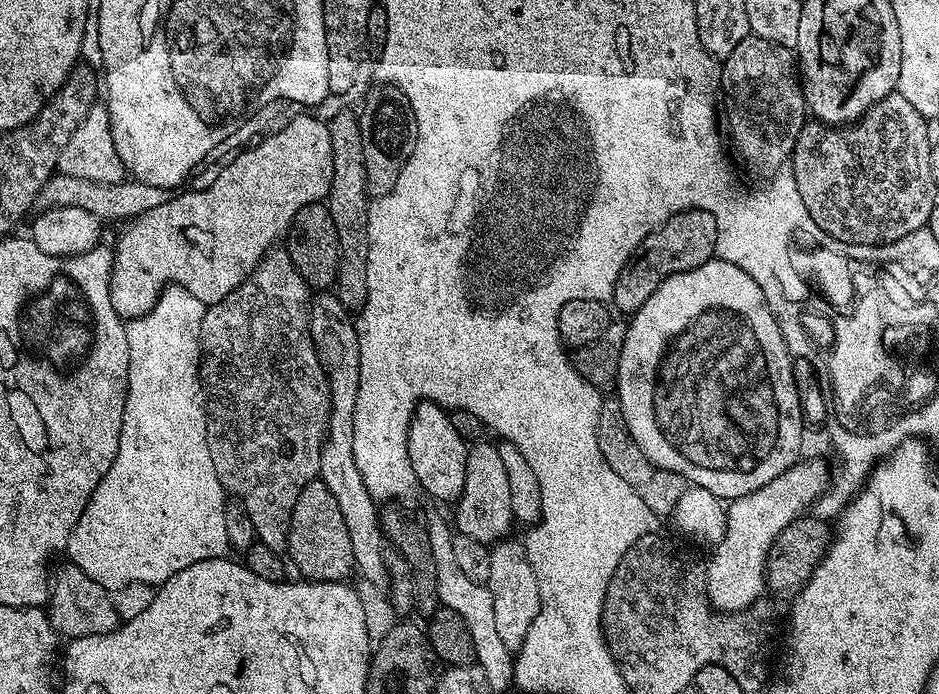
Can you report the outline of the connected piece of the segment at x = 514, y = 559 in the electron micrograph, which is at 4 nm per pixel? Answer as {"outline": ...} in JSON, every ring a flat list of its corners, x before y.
{"outline":[[512,539,497,540,489,547,490,578,486,587,494,602,494,627,498,630,498,638,502,638,502,646,519,650,526,638,526,630,530,630,530,622,536,620,540,609,540,595,536,572,530,566,523,543,519,539]]}

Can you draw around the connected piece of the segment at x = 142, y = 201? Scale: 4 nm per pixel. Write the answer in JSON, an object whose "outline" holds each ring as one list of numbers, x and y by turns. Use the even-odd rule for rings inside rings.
{"outline":[[54,174,40,187,40,193,36,195,34,204,40,210,78,206,78,210,86,210,89,214,94,214,94,218,98,218,101,222,108,222,108,220,131,222,136,217,146,214,146,210,155,210,158,206,162,206,162,202,171,200,173,195,171,188,150,186,146,182,131,178,119,180,116,184,99,184,86,178]]}

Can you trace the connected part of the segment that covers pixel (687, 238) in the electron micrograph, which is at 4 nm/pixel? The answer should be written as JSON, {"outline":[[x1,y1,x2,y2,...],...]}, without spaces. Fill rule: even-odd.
{"outline":[[688,208,669,220,665,220,659,228,653,228,648,235,635,245,632,257,624,262,616,273,611,303,616,304,620,312,635,314,639,308,658,290,658,286,666,278,679,272,694,270,717,255,716,241,720,235,714,222,714,214,701,208]]}

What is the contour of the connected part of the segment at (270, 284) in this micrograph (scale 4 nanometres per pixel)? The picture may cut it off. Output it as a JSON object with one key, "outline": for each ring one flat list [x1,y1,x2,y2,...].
{"outline":[[276,246,263,256,259,266,253,270,222,302,209,304,205,307,200,335,198,337,198,371,205,389,210,390,216,397,211,397,206,411,208,421,208,445,210,446,210,462,214,462,214,470,218,478,224,483,225,493,232,492,235,499,244,508,246,514,250,514,250,522,256,531,256,540,261,544,270,546,270,550,283,553,288,546,288,527,292,517,294,502,298,502,298,494,320,474,320,451,324,445,324,437,328,435,328,419,330,418,329,406,327,406,327,392,324,389,324,377,317,368,316,360,309,344,309,337,304,336,306,331,305,319,308,317,310,307,310,289,308,283,300,276,300,271,294,266,287,251,283,247]]}

